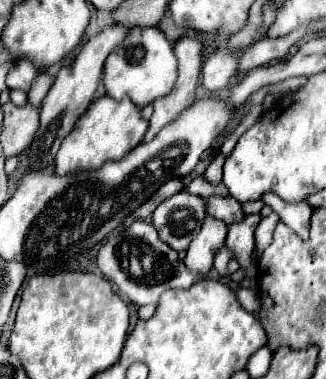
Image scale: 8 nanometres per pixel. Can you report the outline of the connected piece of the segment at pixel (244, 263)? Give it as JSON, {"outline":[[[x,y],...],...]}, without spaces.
{"outline":[[[247,215],[245,221],[229,225],[227,235],[227,249],[235,255],[240,267],[245,269],[245,278],[254,278],[258,269],[253,265],[251,253],[255,249],[255,229],[259,225],[261,215]]]}

